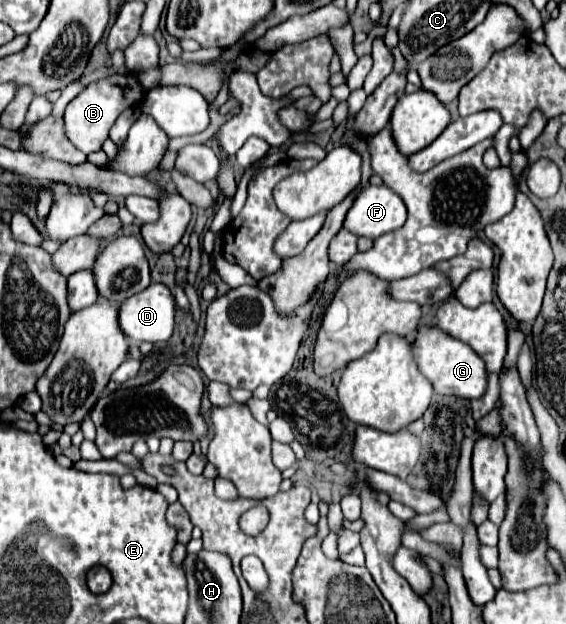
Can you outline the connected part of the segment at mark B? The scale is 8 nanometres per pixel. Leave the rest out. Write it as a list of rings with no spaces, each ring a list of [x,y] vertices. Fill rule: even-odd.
[[[128,71],[128,75],[112,75],[112,77],[100,79],[96,83],[90,83],[78,97],[74,97],[68,103],[68,107],[64,111],[66,139],[72,141],[72,145],[86,155],[92,151],[100,151],[102,143],[108,139],[108,131],[114,125],[114,121],[118,119],[118,115],[124,109],[138,105],[144,95],[146,95],[146,89],[140,83],[138,73],[132,73],[132,71]]]

